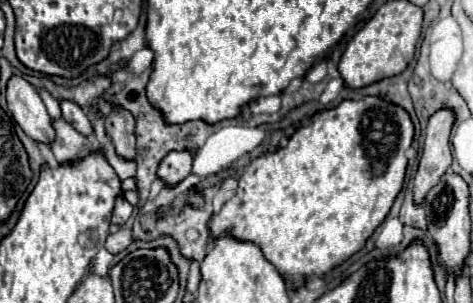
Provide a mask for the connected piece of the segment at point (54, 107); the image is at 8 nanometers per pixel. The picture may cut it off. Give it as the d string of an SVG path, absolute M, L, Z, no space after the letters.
M42 88L39 92L45 106L46 109L50 115L50 117L52 119L58 119L62 117L62 113L61 113L61 109L60 109L60 105L59 102L57 100L55 100L51 94L45 90L44 88Z

